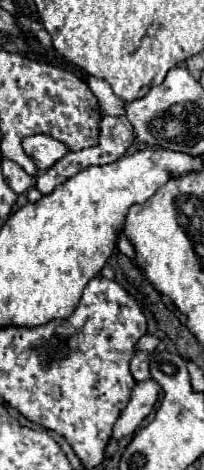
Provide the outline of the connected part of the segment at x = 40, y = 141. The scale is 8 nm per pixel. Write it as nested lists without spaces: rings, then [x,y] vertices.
[[[47,135],[25,137],[21,145],[23,145],[23,151],[33,159],[33,163],[39,171],[47,171],[69,151],[63,143],[47,137]]]

